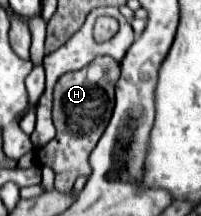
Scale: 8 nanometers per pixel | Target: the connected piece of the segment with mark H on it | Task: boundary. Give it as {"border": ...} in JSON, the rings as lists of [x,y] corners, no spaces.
{"border":[[[110,60],[106,66],[86,66],[78,72],[64,74],[54,86],[54,126],[56,136],[42,150],[36,150],[38,164],[50,166],[56,174],[54,186],[56,190],[68,192],[74,186],[74,180],[80,174],[90,174],[92,168],[88,164],[88,156],[98,144],[104,128],[114,110],[114,84],[120,76],[120,64]]]}

